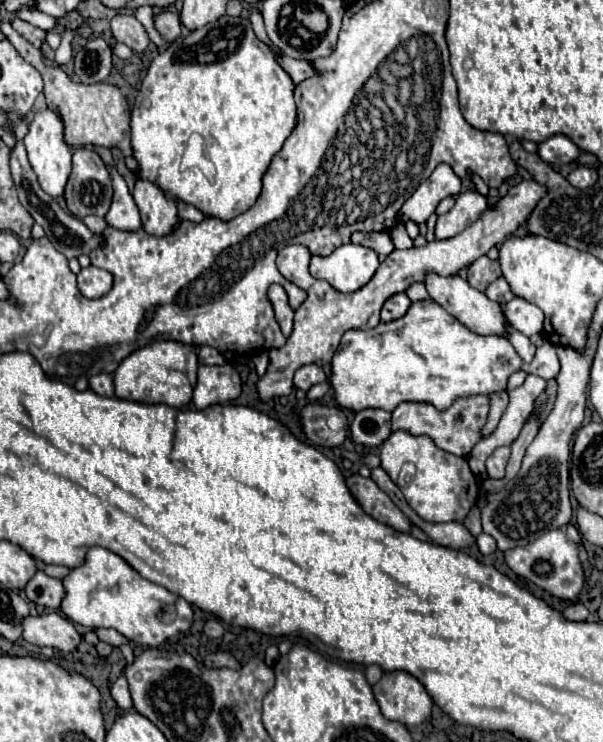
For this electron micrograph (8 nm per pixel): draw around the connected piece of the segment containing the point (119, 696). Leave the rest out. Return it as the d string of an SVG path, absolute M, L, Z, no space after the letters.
M120 675L116 679L116 683L112 685L112 697L114 697L114 701L118 703L120 709L124 709L124 711L130 711L132 709L132 697L130 697L128 681L126 681L124 675Z

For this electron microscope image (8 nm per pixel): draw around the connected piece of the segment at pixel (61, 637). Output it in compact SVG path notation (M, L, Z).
M62 613L28 615L22 621L22 637L38 647L54 647L60 651L74 651L82 639L74 623Z

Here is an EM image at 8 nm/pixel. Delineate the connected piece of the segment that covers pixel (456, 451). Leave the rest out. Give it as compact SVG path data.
M470 395L470 397L458 397L452 407L446 411L438 411L430 403L400 403L392 411L392 431L408 431L412 435L430 435L434 443L450 451L452 455L466 457L470 455L472 447L482 439L482 429L486 425L490 411L490 399L486 395Z

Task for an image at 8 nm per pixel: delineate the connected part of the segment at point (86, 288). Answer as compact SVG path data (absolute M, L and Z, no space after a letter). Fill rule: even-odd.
M94 265L82 269L78 275L78 289L84 297L88 299L96 299L96 297L102 297L106 295L106 291L110 291L110 273L108 271L102 271Z

